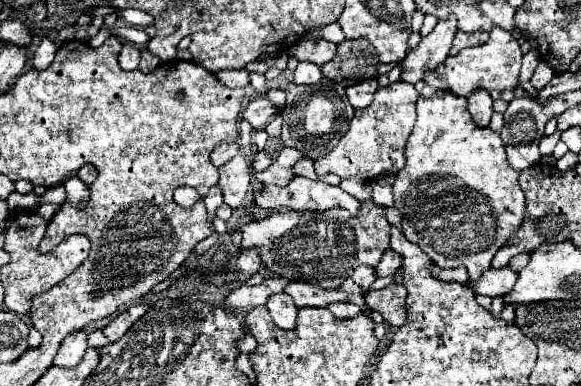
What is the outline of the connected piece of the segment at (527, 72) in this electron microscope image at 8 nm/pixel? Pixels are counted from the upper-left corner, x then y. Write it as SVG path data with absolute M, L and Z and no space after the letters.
M530 51L530 53L524 55L524 59L522 59L522 71L520 71L520 79L522 81L528 81L532 77L538 61L540 61L540 57L538 57L536 51Z

